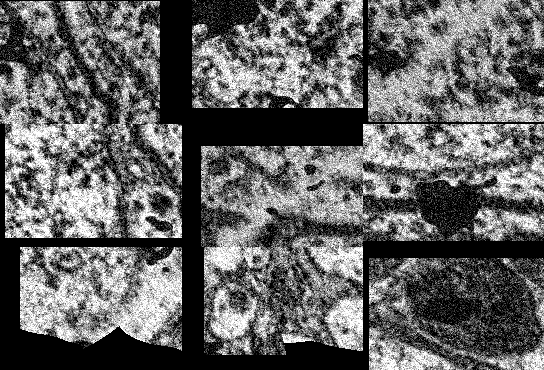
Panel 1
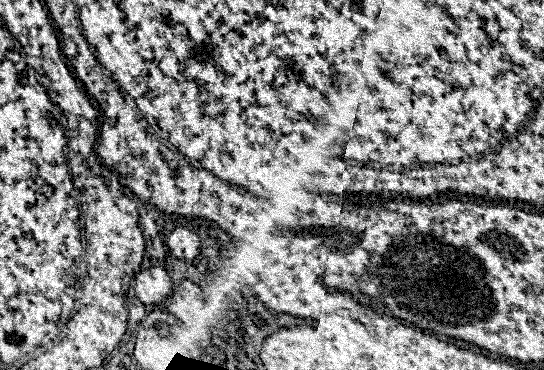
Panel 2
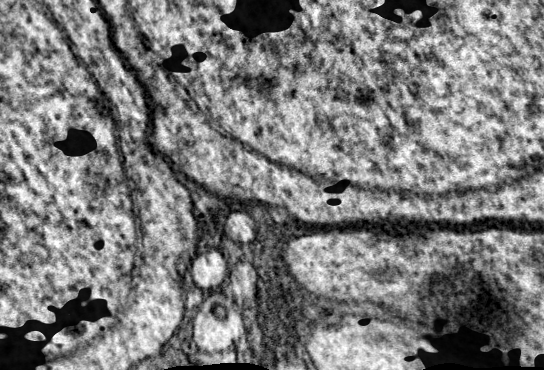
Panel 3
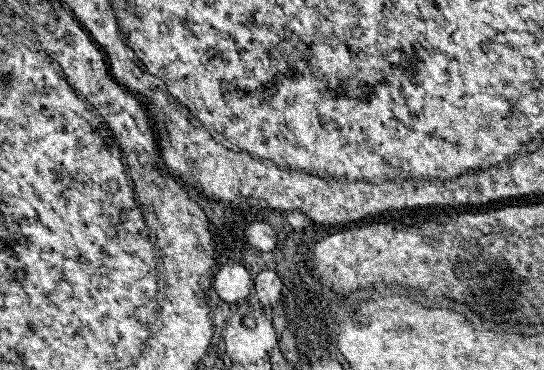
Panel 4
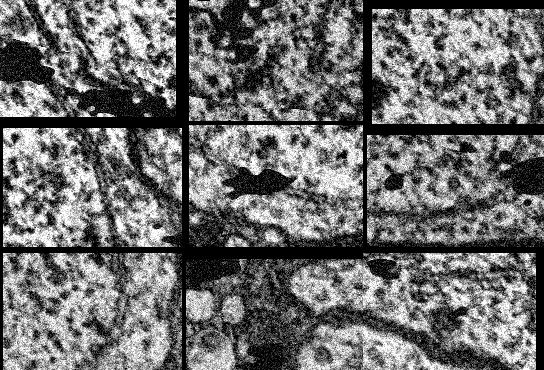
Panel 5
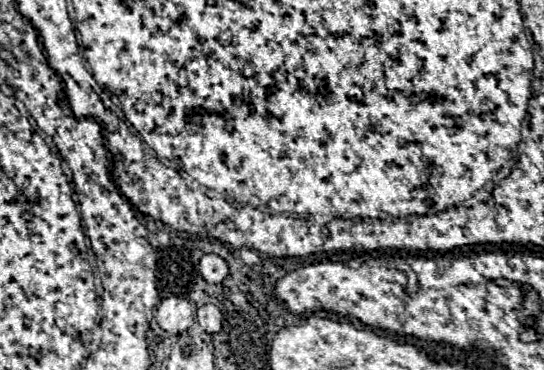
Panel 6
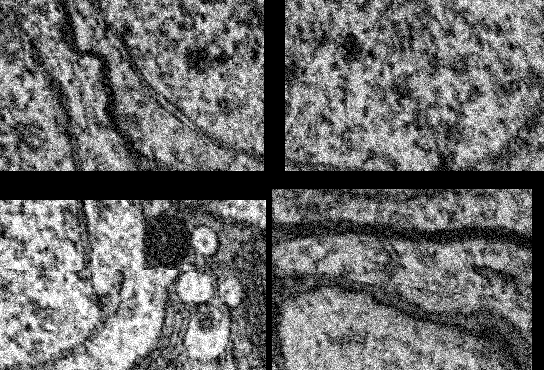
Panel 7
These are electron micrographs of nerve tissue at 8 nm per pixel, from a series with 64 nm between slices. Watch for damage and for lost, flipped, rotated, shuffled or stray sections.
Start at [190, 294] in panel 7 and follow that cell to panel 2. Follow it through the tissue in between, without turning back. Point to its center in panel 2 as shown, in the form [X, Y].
[153, 285]

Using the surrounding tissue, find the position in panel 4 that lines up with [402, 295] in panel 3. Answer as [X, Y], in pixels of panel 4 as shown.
[428, 285]

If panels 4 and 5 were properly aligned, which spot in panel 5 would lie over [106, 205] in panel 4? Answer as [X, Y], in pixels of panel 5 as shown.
[77, 208]

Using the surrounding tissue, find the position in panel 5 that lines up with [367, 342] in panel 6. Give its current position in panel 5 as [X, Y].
[376, 329]

